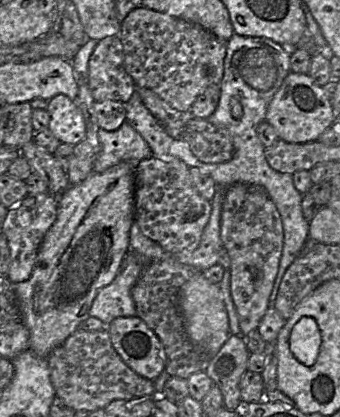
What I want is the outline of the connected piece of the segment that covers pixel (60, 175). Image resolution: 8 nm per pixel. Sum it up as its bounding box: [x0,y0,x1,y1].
[20,141,70,193]

